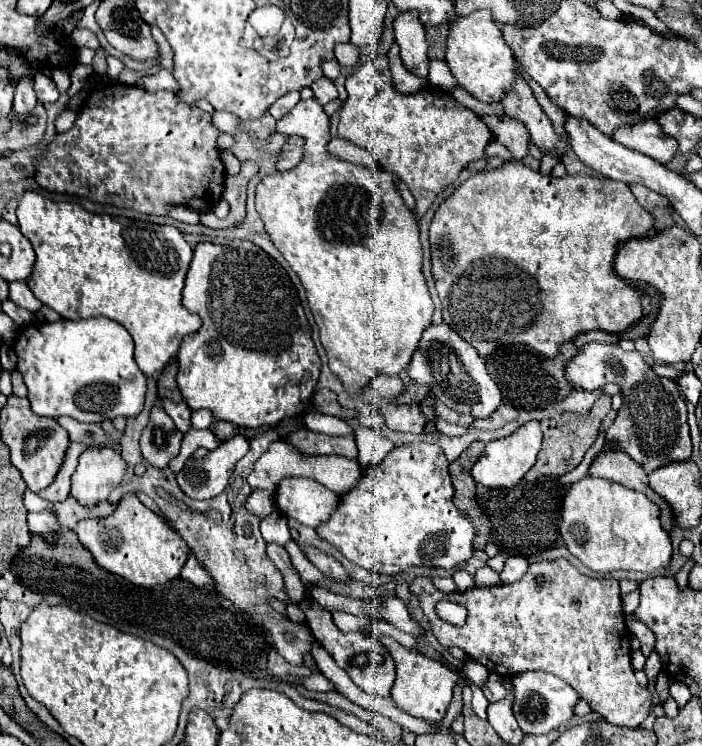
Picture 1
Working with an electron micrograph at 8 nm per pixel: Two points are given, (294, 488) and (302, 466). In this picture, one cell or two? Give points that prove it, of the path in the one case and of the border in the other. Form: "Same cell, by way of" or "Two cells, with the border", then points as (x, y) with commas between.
Two cells, with the border (275, 492), (280, 486), (281, 480), (303, 477), (315, 479), (318, 483), (328, 486), (339, 496)

